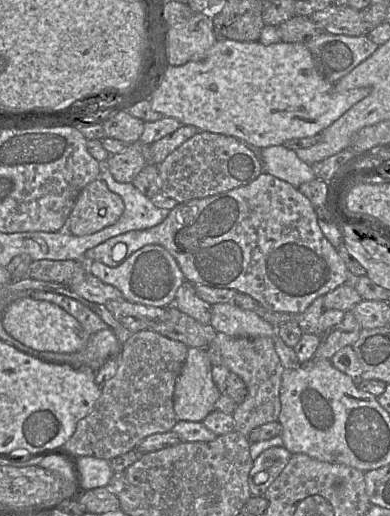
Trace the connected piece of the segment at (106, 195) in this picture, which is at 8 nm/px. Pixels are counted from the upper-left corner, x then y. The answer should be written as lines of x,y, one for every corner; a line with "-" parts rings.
101,178
84,186
69,213
70,232
76,236
96,233
116,223
124,212
120,195
112,192

